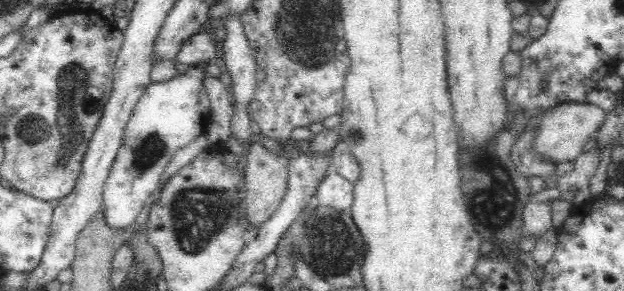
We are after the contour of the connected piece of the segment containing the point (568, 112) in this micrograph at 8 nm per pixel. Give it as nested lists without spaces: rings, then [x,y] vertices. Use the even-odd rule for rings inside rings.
[[[566,101],[557,104],[551,107],[550,111],[542,117],[533,146],[541,156],[549,158],[553,165],[560,161],[575,160],[584,152],[585,145],[591,139],[595,139],[605,118],[606,112],[602,108],[587,101]]]

